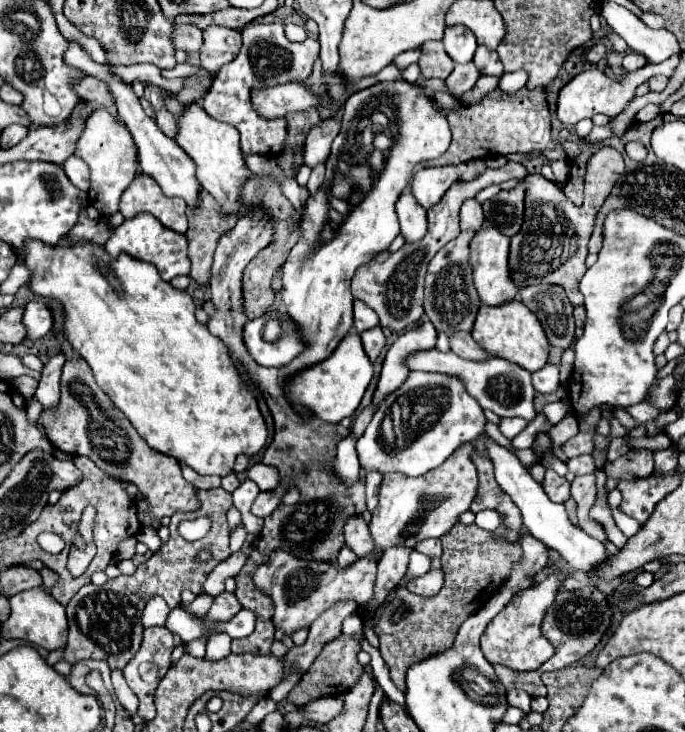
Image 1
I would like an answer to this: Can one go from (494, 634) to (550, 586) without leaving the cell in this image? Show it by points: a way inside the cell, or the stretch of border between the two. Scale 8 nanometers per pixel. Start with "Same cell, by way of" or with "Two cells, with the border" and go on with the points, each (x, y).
Same cell, by way of (522, 618)

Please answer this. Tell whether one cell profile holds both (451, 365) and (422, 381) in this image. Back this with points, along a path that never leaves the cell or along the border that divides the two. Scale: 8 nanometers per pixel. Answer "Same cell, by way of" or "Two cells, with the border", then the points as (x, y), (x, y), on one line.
Two cells, with the border (411, 371), (440, 373), (459, 378), (464, 383), (466, 392), (472, 398), (475, 398), (483, 409)

